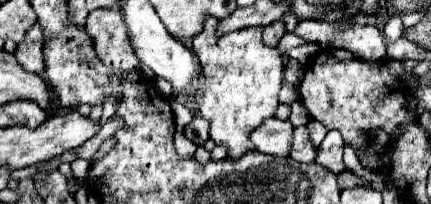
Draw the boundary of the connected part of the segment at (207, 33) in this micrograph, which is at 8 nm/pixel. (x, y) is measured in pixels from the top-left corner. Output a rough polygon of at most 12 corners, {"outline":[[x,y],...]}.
{"outline":[[262,28],[194,38],[196,114],[238,160],[272,118],[282,56]]}

